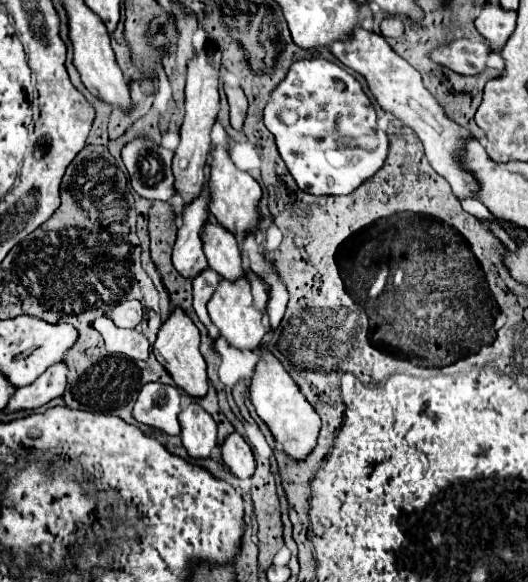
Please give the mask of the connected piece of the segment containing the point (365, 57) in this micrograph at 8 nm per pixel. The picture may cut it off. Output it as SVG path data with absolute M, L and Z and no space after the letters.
M361 27L357 31L353 31L353 39L351 41L345 41L345 43L343 41L335 41L329 49L345 67L361 73L367 79L369 91L377 99L377 103L383 107L383 111L393 113L397 119L401 119L407 127L411 127L419 135L419 139L423 141L425 155L427 155L431 167L449 181L453 193L457 197L471 197L469 193L475 189L473 177L469 173L465 173L461 169L461 165L457 165L457 159L459 159L457 153L459 153L459 147L461 147L461 135L467 137L471 133L467 129L459 127L457 123L453 123L445 115L443 107L423 87L421 75L403 57L399 57L387 45L387 41L381 35L377 35L373 31L365 31Z

